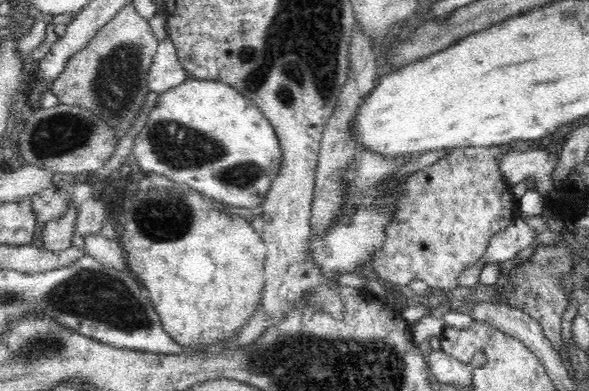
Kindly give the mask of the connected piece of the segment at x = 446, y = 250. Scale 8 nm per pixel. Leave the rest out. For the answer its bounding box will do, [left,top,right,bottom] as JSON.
[370,145,519,291]

